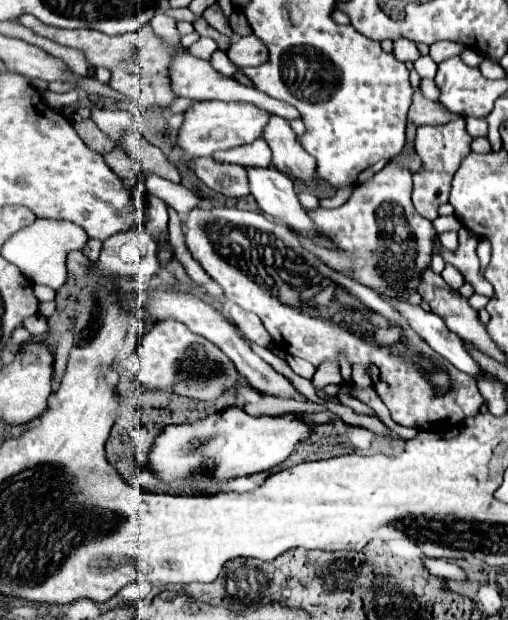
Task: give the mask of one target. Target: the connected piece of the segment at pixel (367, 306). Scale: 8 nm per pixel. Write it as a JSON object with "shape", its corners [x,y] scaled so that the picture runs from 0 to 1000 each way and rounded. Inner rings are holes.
{"shape":[[[380,334],[360,356],[364,395],[380,418],[404,434],[404,440],[431,456],[439,476],[467,489],[474,498],[502,505],[537,553],[565,573],[593,576],[628,595],[640,582],[659,582],[671,592],[671,573],[691,592],[715,589],[734,615],[734,624],[750,647],[770,663],[770,673],[801,689],[817,692],[868,692],[902,685],[915,674],[943,666],[951,640],[939,618],[900,598],[880,579],[868,579],[797,518],[797,511],[762,485],[754,485],[726,463],[671,447],[663,437],[632,424],[616,408],[600,405],[585,382],[557,363],[526,353],[514,344],[455,337],[455,334]]]}

